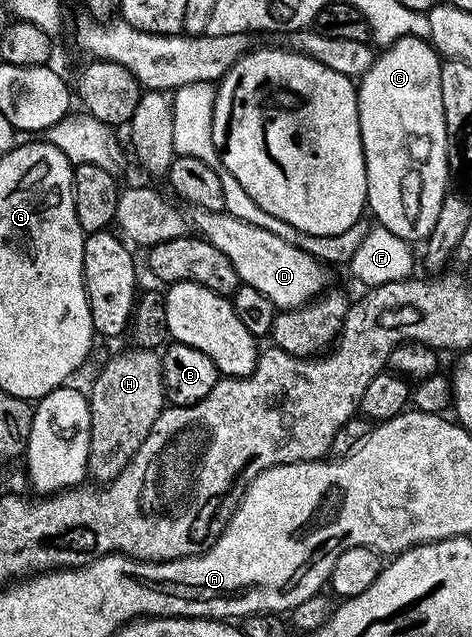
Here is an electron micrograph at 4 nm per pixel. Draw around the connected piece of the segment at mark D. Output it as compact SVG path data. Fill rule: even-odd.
M195 209L190 220L208 242L228 257L239 281L268 296L275 309L289 310L313 302L327 289L327 267L276 234L241 221L225 211Z

